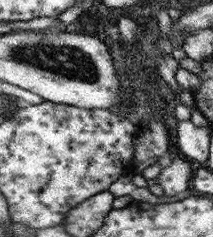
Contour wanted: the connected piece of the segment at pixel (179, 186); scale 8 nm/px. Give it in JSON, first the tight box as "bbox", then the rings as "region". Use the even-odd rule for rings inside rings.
{"bbox":[156,158,194,197],"region":[[[175,158],[164,164],[161,173],[156,177],[156,183],[163,188],[164,195],[173,197],[189,189],[191,175],[194,175],[191,163],[187,163],[185,159]]]}

